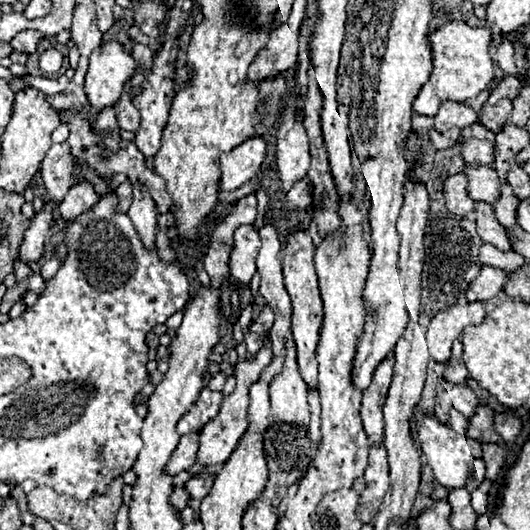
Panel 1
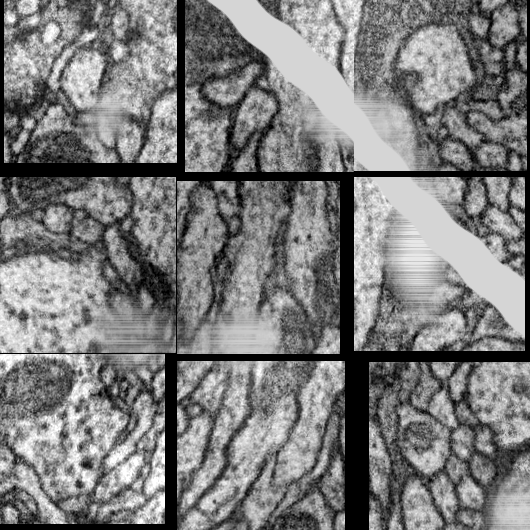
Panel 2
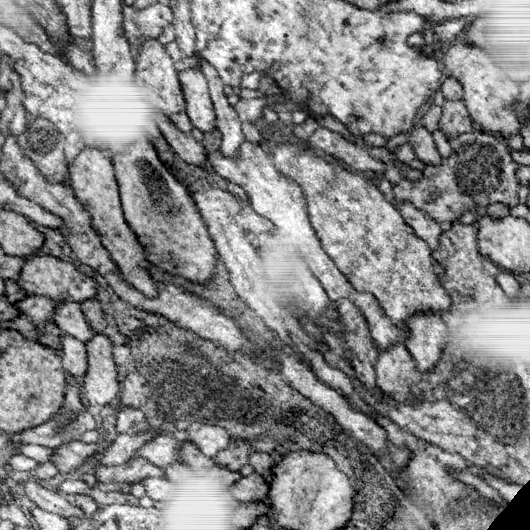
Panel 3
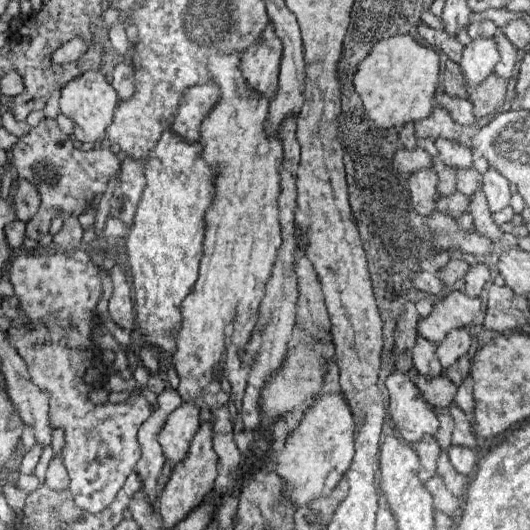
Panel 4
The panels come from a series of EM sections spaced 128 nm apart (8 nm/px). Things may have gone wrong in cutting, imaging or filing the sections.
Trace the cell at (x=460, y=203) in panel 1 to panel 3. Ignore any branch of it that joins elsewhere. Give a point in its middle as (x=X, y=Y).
(x=211, y=441)

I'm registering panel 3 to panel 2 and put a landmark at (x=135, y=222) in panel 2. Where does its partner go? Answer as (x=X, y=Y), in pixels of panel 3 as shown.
(x=381, y=207)

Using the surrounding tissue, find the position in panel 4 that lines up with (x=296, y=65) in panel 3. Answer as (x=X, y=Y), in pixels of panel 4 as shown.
(x=92, y=371)

